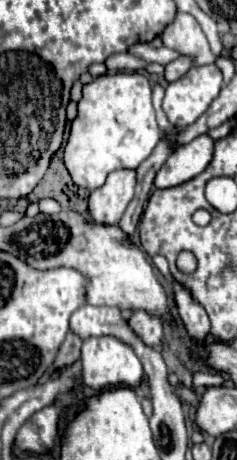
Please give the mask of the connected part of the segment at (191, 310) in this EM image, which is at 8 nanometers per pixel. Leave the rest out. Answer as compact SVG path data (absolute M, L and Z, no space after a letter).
M172 280L172 292L174 292L174 302L178 308L178 316L188 332L190 338L202 342L208 332L210 332L210 318L202 304L198 304L192 296L192 292L182 286L178 280Z

